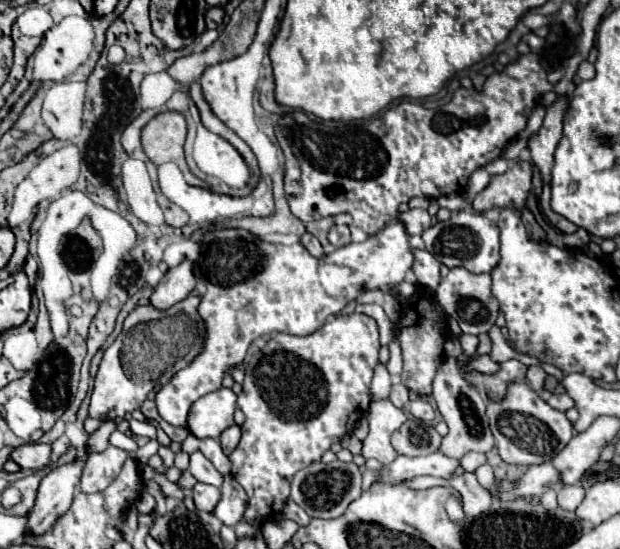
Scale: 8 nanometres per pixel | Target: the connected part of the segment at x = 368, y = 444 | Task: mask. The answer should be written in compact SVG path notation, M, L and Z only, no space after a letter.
M388 399L374 401L368 409L368 419L370 419L370 433L364 439L362 449L364 459L374 457L382 465L392 463L398 457L398 453L390 445L390 435L406 421L404 411L394 407Z

